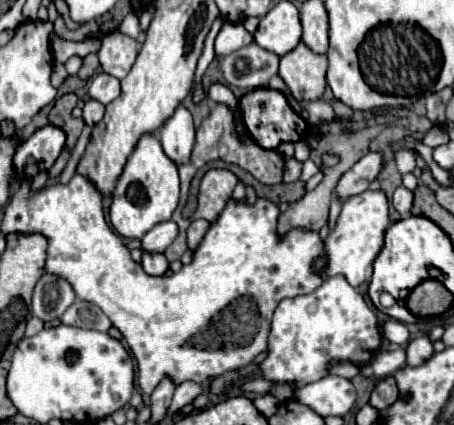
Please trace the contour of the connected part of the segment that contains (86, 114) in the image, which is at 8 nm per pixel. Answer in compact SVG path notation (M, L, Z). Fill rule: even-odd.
M87 100L82 109L82 118L85 124L94 126L97 124L105 114L105 106L97 100Z

